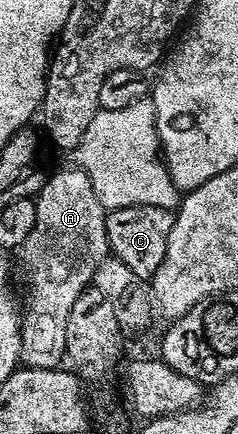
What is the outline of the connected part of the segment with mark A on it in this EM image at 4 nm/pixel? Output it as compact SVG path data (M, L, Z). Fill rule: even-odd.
M69 165L61 171L56 171L47 176L44 186L39 194L35 196L36 208L38 209L38 221L34 221L34 230L31 231L30 237L26 237L26 241L18 249L18 256L24 262L24 271L28 274L28 308L25 306L22 311L20 320L20 357L25 367L55 367L61 366L62 360L66 355L66 325L70 317L70 309L74 309L74 301L78 301L78 297L93 282L95 271L102 265L104 259L110 255L108 250L108 238L106 237L106 221L104 216L106 208L98 201L98 193L94 193L94 189L90 185L90 177L79 167Z

